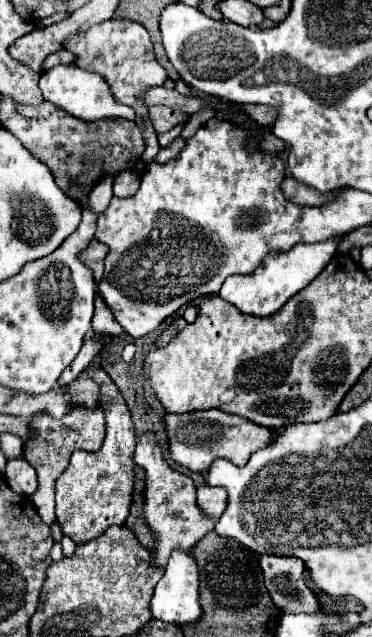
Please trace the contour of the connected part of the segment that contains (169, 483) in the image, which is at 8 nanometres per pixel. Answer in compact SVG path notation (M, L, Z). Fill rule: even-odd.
M155 436L137 438L135 448L135 464L145 468L147 472L147 488L145 488L145 520L155 532L155 548L153 548L153 566L167 566L169 554L175 548L191 550L207 532L215 528L217 518L203 514L197 506L193 480L175 472L163 458Z

